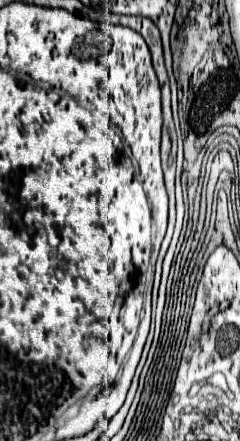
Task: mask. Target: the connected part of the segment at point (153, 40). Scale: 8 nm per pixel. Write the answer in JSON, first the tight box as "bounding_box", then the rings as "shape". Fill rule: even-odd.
{"bounding_box":[129,16,169,90],"shape":[[[129,16],[129,28],[137,30],[149,50],[151,50],[151,56],[153,56],[153,66],[155,66],[155,72],[157,72],[157,78],[161,82],[163,88],[169,90],[167,86],[167,70],[165,70],[165,60],[163,60],[163,44],[161,44],[161,34],[159,34],[159,28],[149,20],[149,18],[143,18],[143,16]]]}

